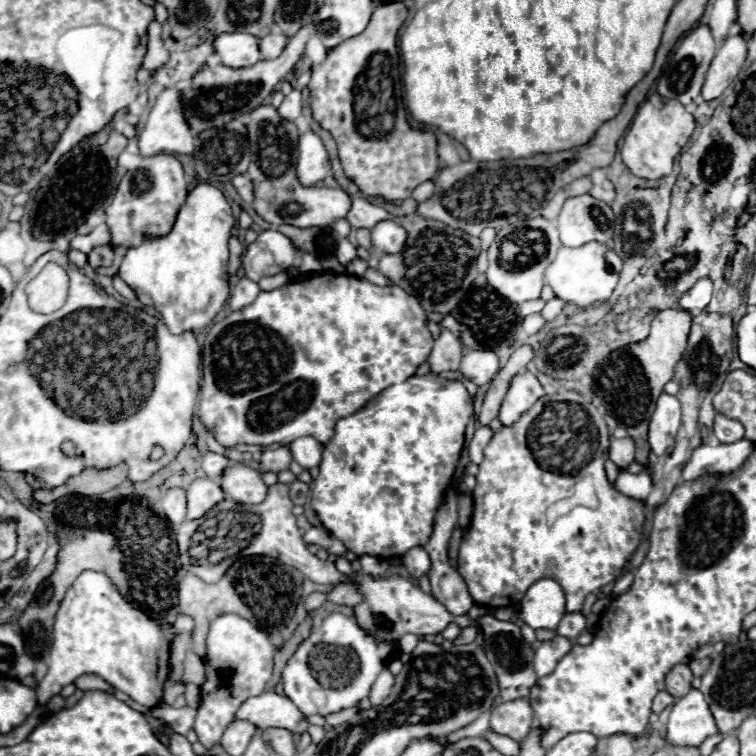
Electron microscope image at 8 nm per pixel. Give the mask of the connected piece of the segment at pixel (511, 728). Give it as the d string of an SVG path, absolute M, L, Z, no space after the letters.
M518 698L498 704L490 714L490 728L498 734L506 734L512 740L520 742L528 734L534 722L534 710L530 708L528 698Z

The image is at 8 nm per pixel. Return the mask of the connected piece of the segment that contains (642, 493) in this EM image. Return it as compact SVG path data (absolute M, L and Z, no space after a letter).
M620 472L614 484L622 494L636 498L636 500L646 500L650 490L654 488L652 478L648 472L638 472L638 474L630 474L630 472Z

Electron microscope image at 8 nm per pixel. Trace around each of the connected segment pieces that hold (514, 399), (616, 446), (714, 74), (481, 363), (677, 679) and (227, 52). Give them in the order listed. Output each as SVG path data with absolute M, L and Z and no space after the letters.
M530 370L518 372L512 378L510 388L508 388L508 392L506 392L504 400L502 400L498 420L504 426L514 424L520 418L520 414L526 412L542 396L544 396L544 390L542 390L538 378Z
M612 438L608 454L616 462L618 468L626 468L628 464L634 462L634 450L636 450L634 448L634 440L630 440L630 438L622 438L622 440Z
M742 34L726 38L726 42L718 48L710 70L706 74L706 82L702 88L704 100L718 98L738 76L748 56L748 40Z
M468 350L462 358L460 372L476 386L488 384L498 372L498 356L492 350Z
M676 664L666 674L666 692L670 692L674 698L686 696L692 690L692 672L686 664Z
M244 32L220 34L214 40L214 46L222 64L230 68L246 68L262 60L262 54L258 50L258 38L252 34Z

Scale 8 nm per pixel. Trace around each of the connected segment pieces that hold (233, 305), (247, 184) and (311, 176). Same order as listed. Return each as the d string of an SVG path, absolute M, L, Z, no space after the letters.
M246 276L240 278L240 282L236 284L236 288L234 288L232 296L230 296L228 308L230 308L230 310L240 310L240 308L248 306L248 304L258 296L258 292L260 292L258 282L254 282L254 280L246 278Z
M246 174L234 176L232 186L236 188L236 192L240 194L240 198L242 198L244 202L252 202L252 182L250 182L250 178L248 178Z
M304 132L298 142L298 178L304 186L314 186L330 174L330 160L322 140L312 132Z

